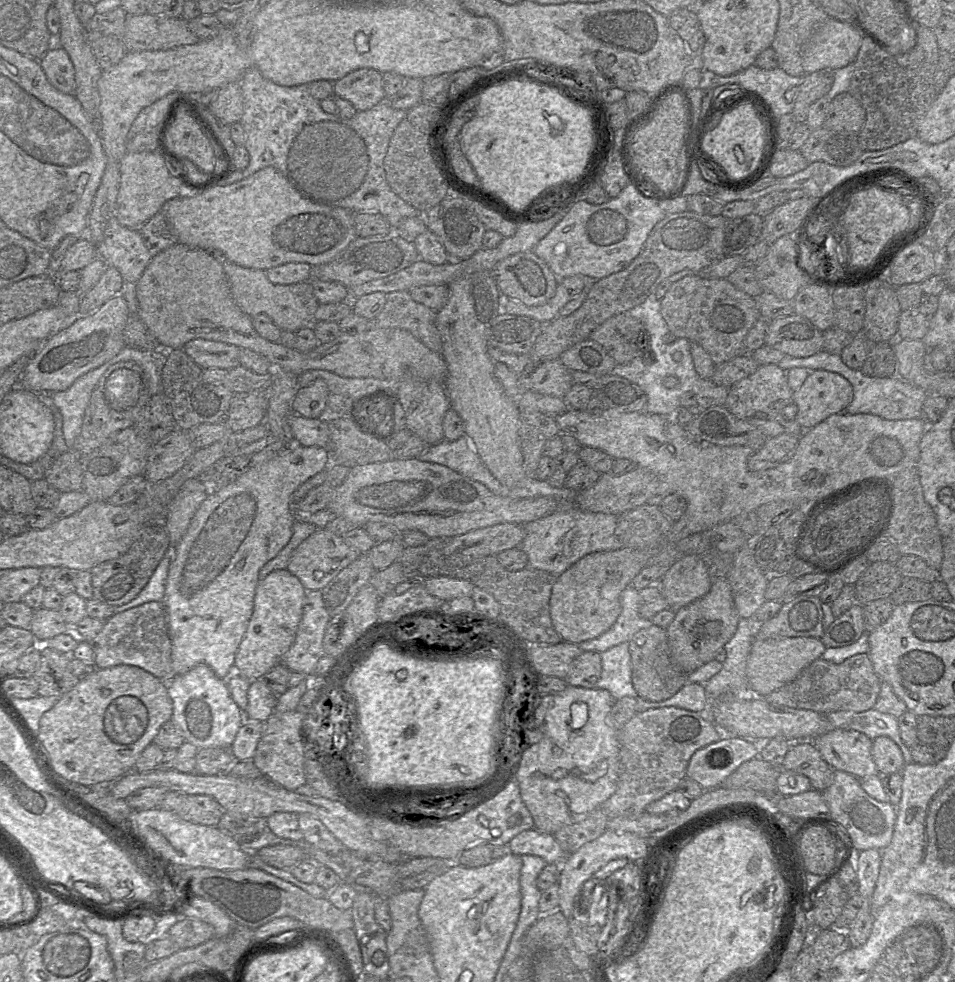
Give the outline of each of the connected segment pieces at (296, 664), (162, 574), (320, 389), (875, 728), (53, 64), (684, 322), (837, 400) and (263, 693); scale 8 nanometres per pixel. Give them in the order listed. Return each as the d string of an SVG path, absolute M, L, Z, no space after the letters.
M307 591L295 641L280 663L290 671L311 676L318 660L324 655L323 639L329 620L321 591Z
M174 549L164 555L145 588L127 604L114 607L114 615L151 601L162 601L165 595L169 566L173 560Z
M316 379L309 386L300 387L292 403L293 413L306 418L321 417L329 393L327 384L322 379Z
M871 708L863 712L832 711L827 714L827 717L836 728L855 730L865 734L872 740L879 736L891 738L899 746L905 763L914 762L910 749L900 736L899 723L895 716Z
M62 47L48 50L39 59L39 62L52 86L63 93L74 94L74 67L67 52Z
M699 275L686 276L671 285L661 299L661 314L670 329L667 343L677 338L696 342L709 353L715 365L748 353L745 338L761 318L756 299L727 279L706 279Z
M827 370L811 371L802 386L793 392L797 405L796 421L804 430L811 429L831 415L844 412L853 396L851 383L842 375Z
M262 679L251 680L245 719L266 722L275 712L277 697Z

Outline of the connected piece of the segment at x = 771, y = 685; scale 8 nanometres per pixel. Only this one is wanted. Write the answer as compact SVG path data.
M782 637L754 640L747 660L747 677L751 694L765 697L793 681L806 667L822 658L827 647L813 637Z

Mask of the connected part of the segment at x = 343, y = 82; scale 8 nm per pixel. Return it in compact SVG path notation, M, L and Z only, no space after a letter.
M361 68L335 81L333 92L350 102L357 111L369 110L387 99L382 81L383 73Z

